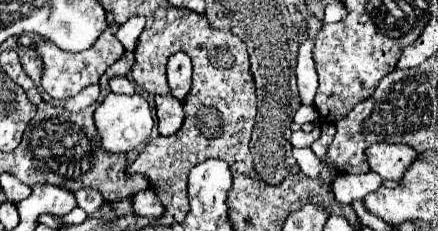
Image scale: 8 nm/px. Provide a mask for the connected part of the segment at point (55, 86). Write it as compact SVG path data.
M106 28L106 32L100 36L100 40L96 40L96 44L88 50L88 52L80 52L80 54L68 54L60 48L56 48L54 44L48 44L48 40L36 44L36 52L40 54L40 58L44 60L44 76L42 76L42 88L54 98L54 100L66 100L70 96L76 96L82 88L96 84L100 80L100 76L104 74L104 70L108 66L112 66L116 60L120 60L120 56L124 54L124 48L120 48L120 42L116 40L112 28Z

